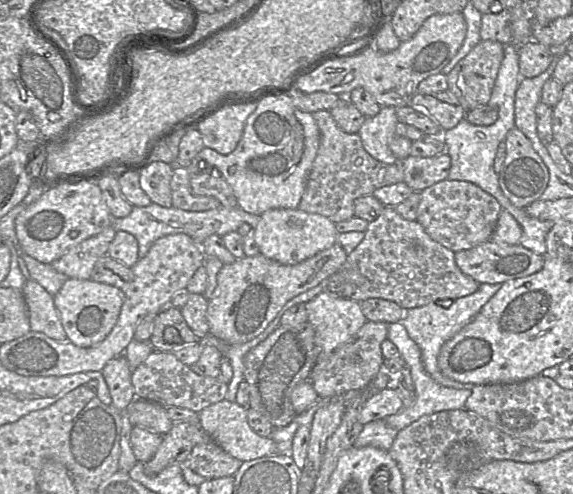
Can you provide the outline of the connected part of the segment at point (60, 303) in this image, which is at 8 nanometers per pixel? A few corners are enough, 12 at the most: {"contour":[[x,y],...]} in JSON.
{"contour":[[69,278],[54,295],[67,338],[92,347],[108,336],[122,289]]}

